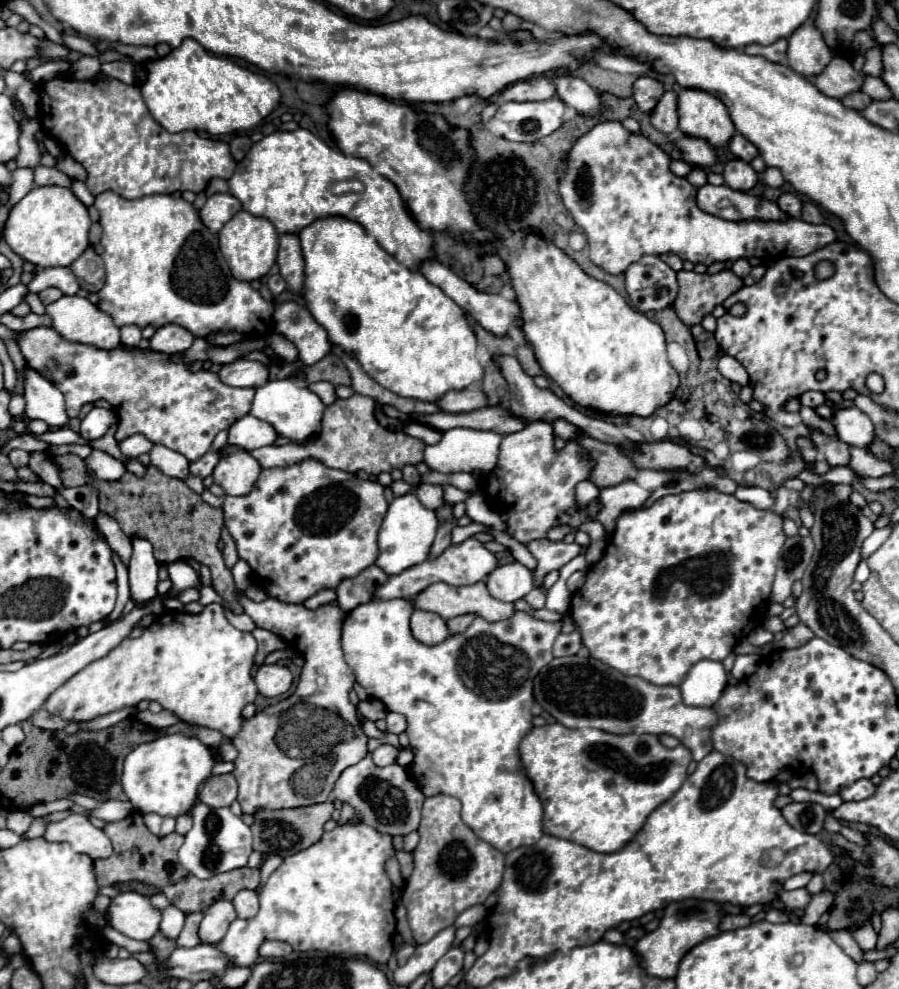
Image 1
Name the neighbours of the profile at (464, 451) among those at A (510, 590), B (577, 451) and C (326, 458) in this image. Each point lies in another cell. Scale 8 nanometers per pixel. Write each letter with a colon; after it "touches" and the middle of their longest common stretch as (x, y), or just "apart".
A: apart
B: touches (497, 456)
C: touches (423, 453)

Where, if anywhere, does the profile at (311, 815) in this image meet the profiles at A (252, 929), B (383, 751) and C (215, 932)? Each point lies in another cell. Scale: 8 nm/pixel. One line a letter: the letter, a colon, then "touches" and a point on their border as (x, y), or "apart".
A: touches (305, 848)
B: apart
C: apart

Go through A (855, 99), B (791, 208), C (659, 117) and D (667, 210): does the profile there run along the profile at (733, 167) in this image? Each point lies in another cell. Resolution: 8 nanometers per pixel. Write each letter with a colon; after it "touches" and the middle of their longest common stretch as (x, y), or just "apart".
A: apart
B: apart
C: apart
D: apart

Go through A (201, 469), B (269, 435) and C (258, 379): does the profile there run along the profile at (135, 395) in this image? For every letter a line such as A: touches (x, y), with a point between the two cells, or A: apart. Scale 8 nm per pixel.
A: touches (201, 456)
B: touches (236, 420)
C: touches (232, 385)

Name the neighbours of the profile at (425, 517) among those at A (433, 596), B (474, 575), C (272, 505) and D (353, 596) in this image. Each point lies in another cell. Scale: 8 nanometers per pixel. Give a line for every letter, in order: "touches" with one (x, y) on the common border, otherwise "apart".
A: apart
B: touches (408, 568)
C: touches (378, 533)
D: touches (381, 569)

